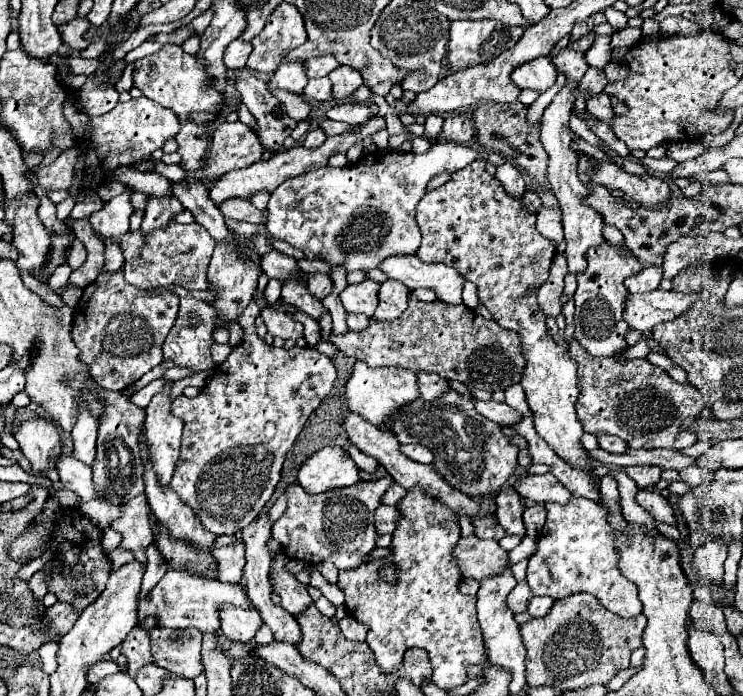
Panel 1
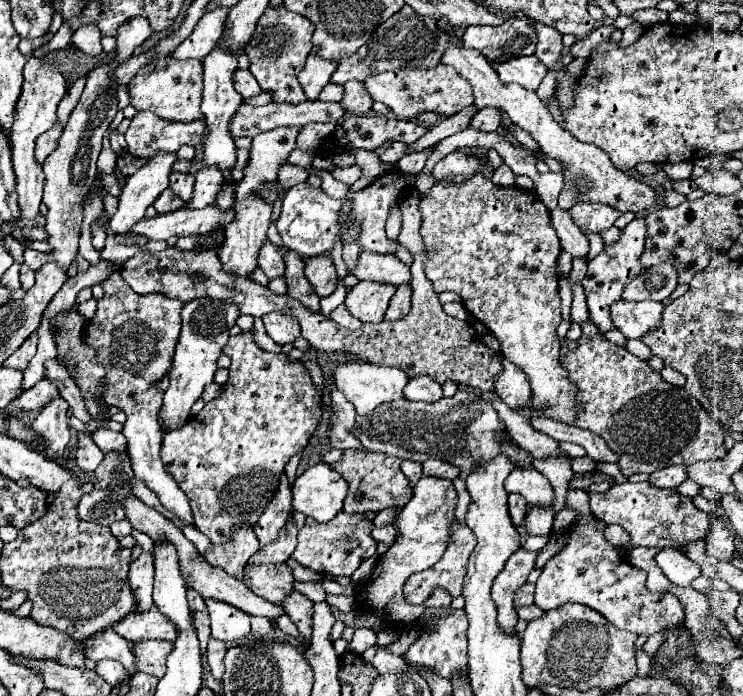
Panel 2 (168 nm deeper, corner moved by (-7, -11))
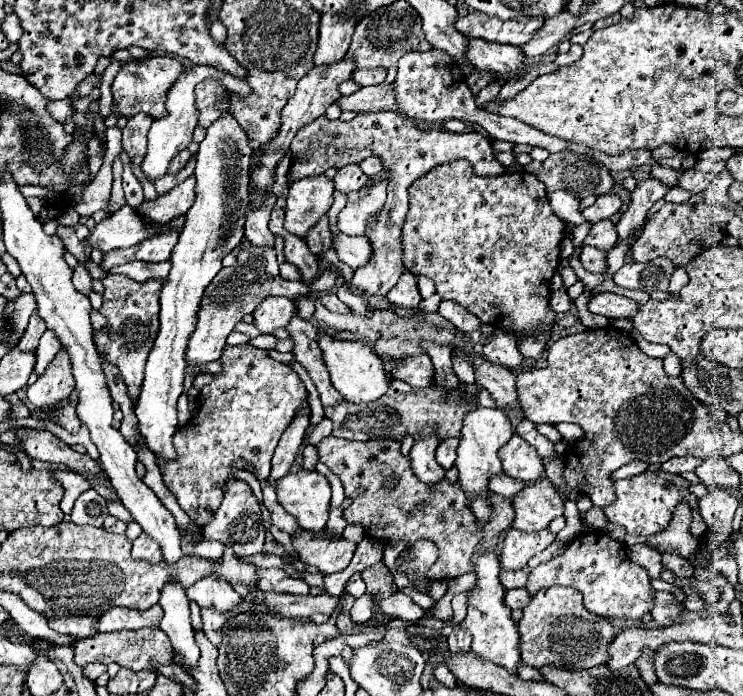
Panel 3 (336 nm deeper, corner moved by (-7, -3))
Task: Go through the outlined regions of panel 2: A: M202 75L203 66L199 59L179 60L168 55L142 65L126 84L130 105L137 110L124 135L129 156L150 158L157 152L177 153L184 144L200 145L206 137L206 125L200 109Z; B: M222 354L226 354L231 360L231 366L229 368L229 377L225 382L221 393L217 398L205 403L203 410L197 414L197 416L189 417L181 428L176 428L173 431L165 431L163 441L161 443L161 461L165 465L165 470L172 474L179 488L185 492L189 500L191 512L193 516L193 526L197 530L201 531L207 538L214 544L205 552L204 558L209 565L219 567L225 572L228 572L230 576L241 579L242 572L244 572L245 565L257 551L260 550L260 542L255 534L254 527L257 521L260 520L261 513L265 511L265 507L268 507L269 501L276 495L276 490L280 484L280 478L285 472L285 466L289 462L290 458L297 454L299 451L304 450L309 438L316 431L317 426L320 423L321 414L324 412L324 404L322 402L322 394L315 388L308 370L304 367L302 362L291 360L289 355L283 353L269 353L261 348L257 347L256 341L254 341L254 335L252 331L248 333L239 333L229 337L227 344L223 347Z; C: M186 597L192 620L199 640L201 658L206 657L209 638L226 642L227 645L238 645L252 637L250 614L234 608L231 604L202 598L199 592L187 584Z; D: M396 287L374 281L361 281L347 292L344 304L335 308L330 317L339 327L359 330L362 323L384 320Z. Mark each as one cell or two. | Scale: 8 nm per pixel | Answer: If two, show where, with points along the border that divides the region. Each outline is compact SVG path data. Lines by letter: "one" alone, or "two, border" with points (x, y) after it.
A: two, border (137, 111), (148, 110), (169, 121), (185, 123), (198, 118), (203, 119)
B: two, border (253, 527), (241, 523), (231, 532), (230, 538), (226, 542), (214, 545)
C: two, border (205, 599), (203, 602), (208, 612), (212, 636)
D: two, border (344, 304), (352, 314), (361, 323)

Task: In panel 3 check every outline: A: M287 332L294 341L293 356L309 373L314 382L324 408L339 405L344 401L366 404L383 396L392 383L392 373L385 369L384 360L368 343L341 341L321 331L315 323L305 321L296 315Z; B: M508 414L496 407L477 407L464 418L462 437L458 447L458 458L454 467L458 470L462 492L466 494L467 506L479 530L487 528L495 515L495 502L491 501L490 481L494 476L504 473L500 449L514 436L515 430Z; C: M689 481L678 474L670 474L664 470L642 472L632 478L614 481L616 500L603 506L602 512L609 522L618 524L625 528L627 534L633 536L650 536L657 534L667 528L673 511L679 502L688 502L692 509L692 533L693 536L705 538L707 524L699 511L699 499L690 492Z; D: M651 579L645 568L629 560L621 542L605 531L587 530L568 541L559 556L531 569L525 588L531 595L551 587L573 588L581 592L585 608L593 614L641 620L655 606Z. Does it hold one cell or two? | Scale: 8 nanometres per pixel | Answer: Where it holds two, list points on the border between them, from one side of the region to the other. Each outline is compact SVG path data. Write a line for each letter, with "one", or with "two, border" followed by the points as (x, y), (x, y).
A: two, border (321, 331), (317, 335), (318, 346), (322, 353), (330, 381), (344, 400)
B: one
C: one
D: one

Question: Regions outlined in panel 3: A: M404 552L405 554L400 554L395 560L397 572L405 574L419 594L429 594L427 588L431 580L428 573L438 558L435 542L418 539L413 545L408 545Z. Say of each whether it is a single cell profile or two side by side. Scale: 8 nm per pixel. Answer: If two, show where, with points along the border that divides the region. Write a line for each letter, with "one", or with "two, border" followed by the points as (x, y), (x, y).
A: one

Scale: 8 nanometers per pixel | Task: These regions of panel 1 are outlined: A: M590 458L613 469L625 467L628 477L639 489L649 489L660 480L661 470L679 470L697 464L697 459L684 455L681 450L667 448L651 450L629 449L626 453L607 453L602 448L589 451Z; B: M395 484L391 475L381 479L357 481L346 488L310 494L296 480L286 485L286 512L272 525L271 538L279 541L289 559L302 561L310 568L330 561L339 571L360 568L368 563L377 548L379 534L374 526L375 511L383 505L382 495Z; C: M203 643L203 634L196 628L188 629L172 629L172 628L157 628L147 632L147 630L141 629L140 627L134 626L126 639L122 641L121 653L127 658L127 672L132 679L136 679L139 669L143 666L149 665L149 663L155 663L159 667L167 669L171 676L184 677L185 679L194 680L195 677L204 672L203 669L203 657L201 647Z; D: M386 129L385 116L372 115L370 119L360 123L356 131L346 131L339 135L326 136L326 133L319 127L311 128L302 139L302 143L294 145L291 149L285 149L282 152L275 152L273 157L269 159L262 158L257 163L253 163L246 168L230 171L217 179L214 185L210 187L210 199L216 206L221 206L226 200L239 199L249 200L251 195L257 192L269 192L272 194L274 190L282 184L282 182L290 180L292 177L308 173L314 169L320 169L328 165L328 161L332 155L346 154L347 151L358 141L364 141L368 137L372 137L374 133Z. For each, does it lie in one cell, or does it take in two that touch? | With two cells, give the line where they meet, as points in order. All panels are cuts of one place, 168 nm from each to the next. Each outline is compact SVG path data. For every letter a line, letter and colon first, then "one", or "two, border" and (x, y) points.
A: two, border (626, 468), (630, 465), (648, 464), (657, 465), (661, 469)
B: one
C: two, border (148, 632), (150, 647), (153, 662)
D: two, border (327, 137), (322, 144), (316, 147), (306, 147), (302, 143)

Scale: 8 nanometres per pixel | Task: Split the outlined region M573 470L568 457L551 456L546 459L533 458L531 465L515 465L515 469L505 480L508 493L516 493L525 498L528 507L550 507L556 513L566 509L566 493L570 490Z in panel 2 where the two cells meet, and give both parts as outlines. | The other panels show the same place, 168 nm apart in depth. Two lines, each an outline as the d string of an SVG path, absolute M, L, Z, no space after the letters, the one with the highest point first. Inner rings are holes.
M564 455L551 456L546 459L533 458L532 468L545 475L553 487L555 499L550 508L556 513L566 509L566 493L570 490L570 482L573 479L573 470L568 457Z
M515 465L505 480L504 488L508 493L525 498L528 507L550 507L555 499L549 479L532 468L532 465Z

